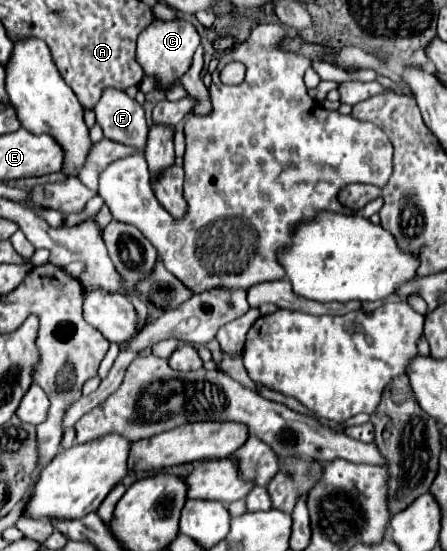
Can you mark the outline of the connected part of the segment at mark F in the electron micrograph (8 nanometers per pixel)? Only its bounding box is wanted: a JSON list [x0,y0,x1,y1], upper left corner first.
[94,88,148,152]

